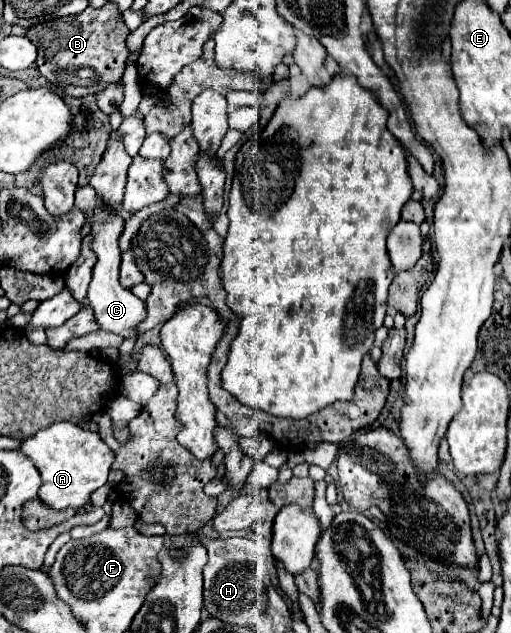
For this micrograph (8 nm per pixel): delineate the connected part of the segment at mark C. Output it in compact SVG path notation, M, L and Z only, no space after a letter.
M97 201L95 209L91 211L91 251L97 255L95 267L93 267L93 277L89 283L89 293L87 293L87 307L93 309L93 317L99 323L101 329L119 333L125 339L137 335L137 323L145 319L145 303L137 299L131 291L123 289L119 285L119 261L121 261L121 251L119 251L119 237L125 229L125 219L123 215L115 213L113 209L107 209L103 201Z

